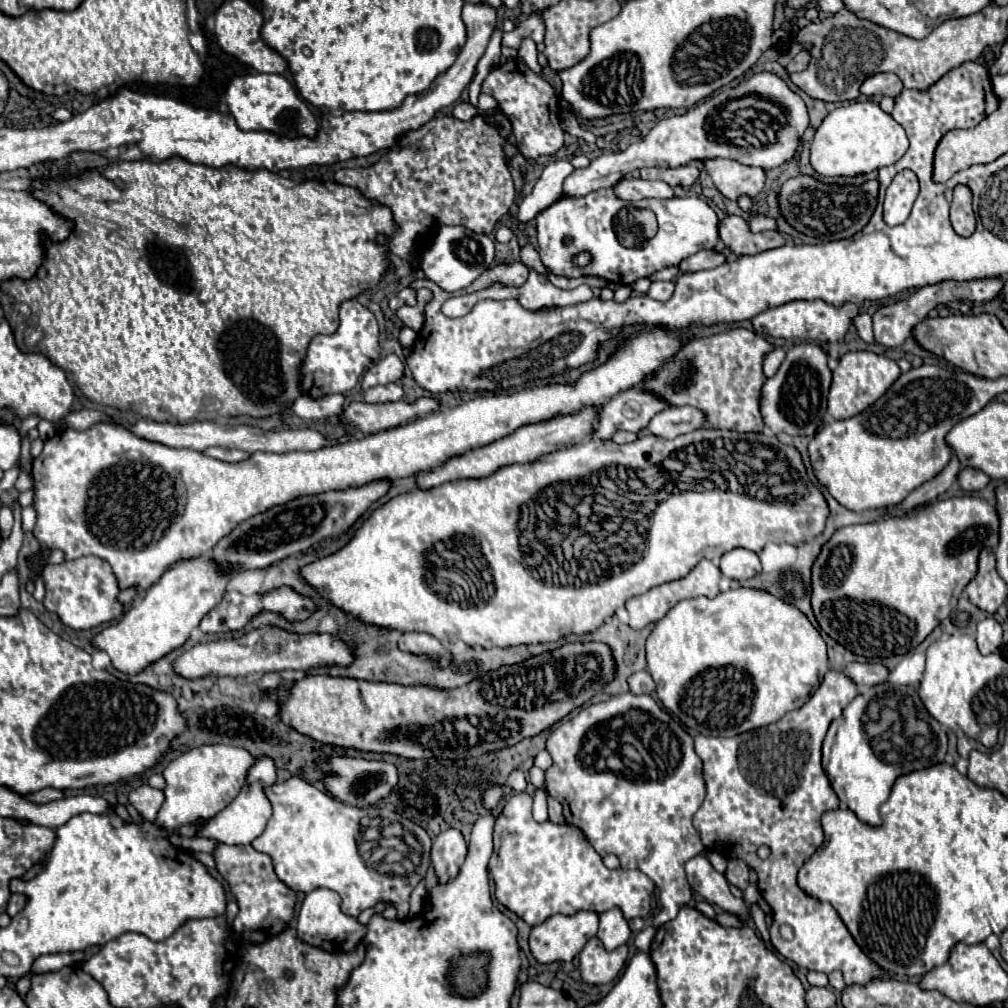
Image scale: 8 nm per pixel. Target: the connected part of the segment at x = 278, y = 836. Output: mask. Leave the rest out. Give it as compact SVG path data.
M290 777L284 783L268 787L266 795L274 813L264 833L252 841L252 847L272 857L280 881L298 893L308 893L320 887L336 891L342 897L342 913L350 917L358 917L364 909L374 907L376 903L390 903L398 911L398 919L408 917L410 893L426 877L430 867L432 839L420 825L390 809L378 809L376 815L372 809L344 805L300 777Z

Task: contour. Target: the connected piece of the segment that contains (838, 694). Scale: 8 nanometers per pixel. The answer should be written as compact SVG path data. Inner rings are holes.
M832 669L824 675L814 695L800 709L784 715L784 719L736 737L698 735L694 739L696 753L704 763L704 779L706 779L706 799L694 815L694 827L700 831L702 843L706 845L706 849L724 851L722 855L726 859L728 857L744 859L758 873L760 895L766 899L766 903L772 909L772 925L768 929L770 939L782 957L794 961L798 967L804 967L808 971L822 971L822 973L842 971L844 981L848 985L850 983L864 985L874 977L882 977L882 969L876 967L860 951L860 947L856 947L852 935L848 935L848 929L844 927L842 919L836 915L832 907L822 907L820 901L800 891L800 887L796 885L796 873L824 843L824 833L820 825L822 815L826 811L838 809L838 797L832 791L830 781L824 775L820 765L820 747L828 731L828 725L844 711L844 707L856 695L858 695L858 685L844 671ZM760 845L770 847L768 859L758 859L756 851ZM784 923L794 929L794 937L790 941L782 939L780 935L780 925Z

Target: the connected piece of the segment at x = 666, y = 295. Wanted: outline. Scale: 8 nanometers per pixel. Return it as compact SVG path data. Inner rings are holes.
M654 281L648 291L648 297L656 301L668 301L672 293L674 293L674 281Z

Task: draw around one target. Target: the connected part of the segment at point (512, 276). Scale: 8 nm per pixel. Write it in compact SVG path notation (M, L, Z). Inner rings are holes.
M502 263L496 269L484 271L484 275L480 275L470 287L462 289L460 293L466 295L470 291L480 291L480 289L486 289L486 287L490 287L494 283L500 283L504 287L519 287L524 284L528 275L529 269L525 265L520 265L520 263Z

